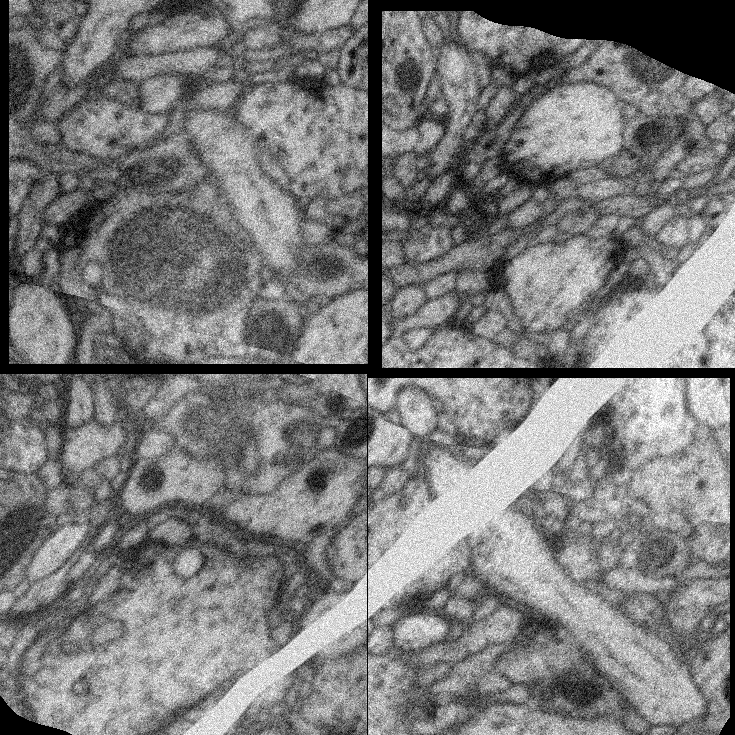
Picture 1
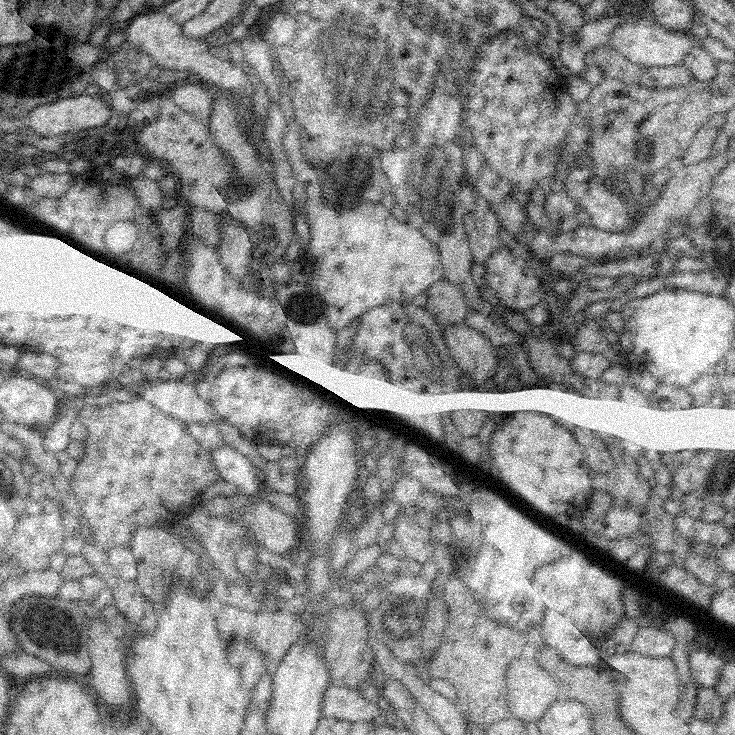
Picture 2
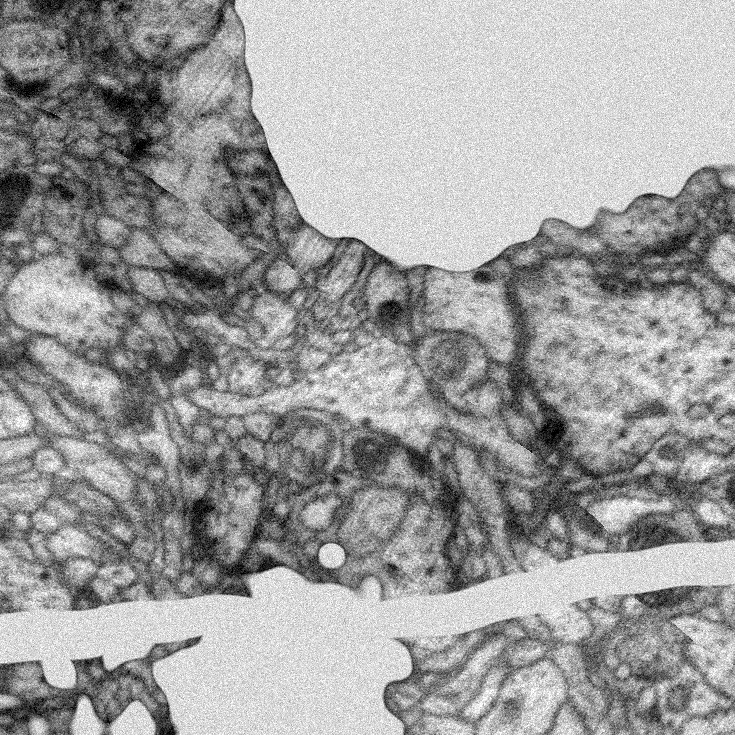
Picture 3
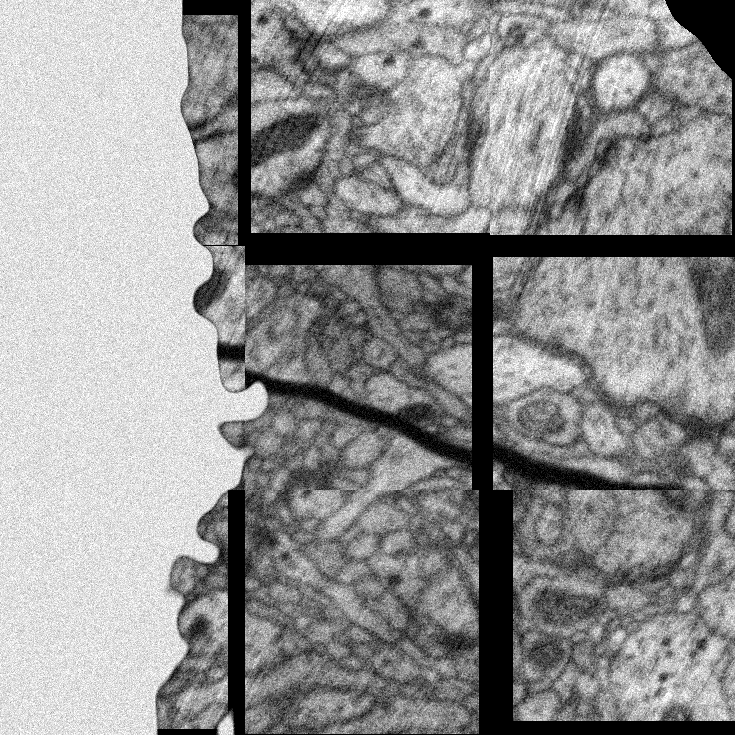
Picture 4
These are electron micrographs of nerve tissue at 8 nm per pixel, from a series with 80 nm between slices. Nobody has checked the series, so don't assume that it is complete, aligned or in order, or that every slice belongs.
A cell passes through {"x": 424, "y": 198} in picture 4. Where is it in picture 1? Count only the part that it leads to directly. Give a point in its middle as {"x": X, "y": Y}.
{"x": 416, "y": 631}

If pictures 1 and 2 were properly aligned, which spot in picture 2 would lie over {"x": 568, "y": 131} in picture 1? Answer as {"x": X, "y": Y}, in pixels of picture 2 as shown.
{"x": 675, "y": 339}

